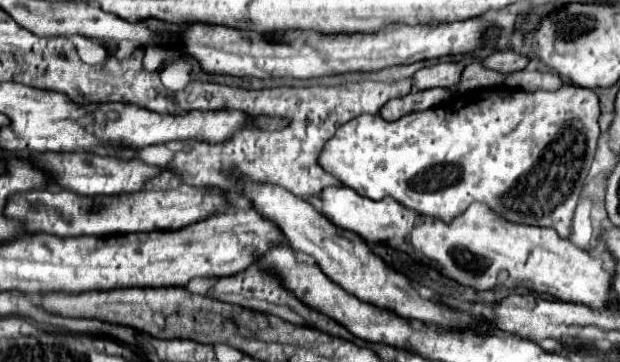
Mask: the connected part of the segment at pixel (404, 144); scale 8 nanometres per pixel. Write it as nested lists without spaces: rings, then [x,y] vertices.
[[[563,84],[557,92],[543,92],[543,90],[525,92],[525,90],[511,90],[507,86],[499,86],[499,88],[491,88],[491,90],[455,94],[449,102],[445,102],[437,108],[423,110],[423,112],[411,112],[395,122],[387,122],[379,114],[377,116],[363,114],[347,124],[343,124],[335,132],[335,136],[331,140],[327,140],[325,148],[319,154],[319,166],[323,166],[323,170],[333,174],[347,188],[353,188],[355,192],[359,192],[371,200],[381,200],[385,196],[393,196],[403,206],[417,210],[419,214],[443,218],[445,222],[451,222],[451,218],[463,214],[471,202],[483,202],[493,212],[503,216],[505,220],[519,222],[519,224],[533,224],[533,226],[549,226],[549,228],[555,228],[561,234],[561,238],[569,238],[573,210],[575,210],[579,192],[583,188],[583,182],[589,174],[589,168],[591,168],[591,162],[595,156],[595,148],[597,148],[597,138],[599,138],[599,122],[597,120],[599,120],[599,98],[593,90],[579,88],[579,86],[567,86],[567,84]]]

